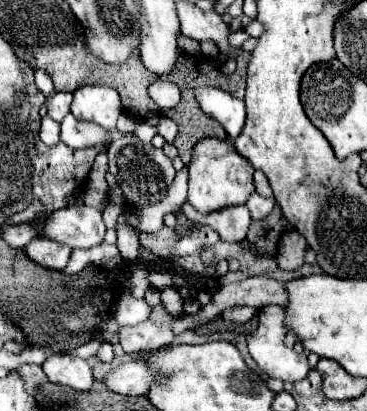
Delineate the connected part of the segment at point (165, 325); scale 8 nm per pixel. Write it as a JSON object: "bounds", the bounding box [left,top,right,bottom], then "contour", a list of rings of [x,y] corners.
{"bounds":[119,304,177,354],"contour":[[[161,304],[155,306],[149,314],[149,320],[141,322],[139,328],[123,328],[119,332],[123,350],[127,354],[137,354],[137,352],[151,352],[169,346],[175,338],[171,330],[171,324],[175,320],[177,318],[171,316]]]}

